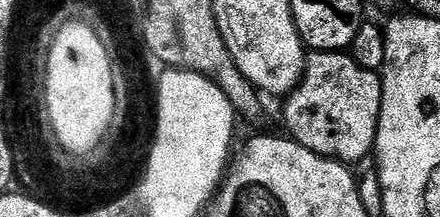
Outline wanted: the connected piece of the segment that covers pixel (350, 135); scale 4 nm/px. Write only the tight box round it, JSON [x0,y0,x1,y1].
[285,50,382,166]

